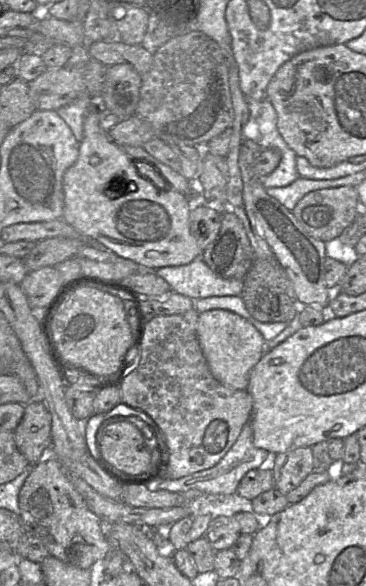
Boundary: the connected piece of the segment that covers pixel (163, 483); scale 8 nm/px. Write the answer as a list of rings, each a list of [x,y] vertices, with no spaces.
[[[247,422],[238,439],[225,454],[225,456],[213,467],[193,473],[180,479],[161,480],[150,490],[166,490],[169,492],[185,492],[198,490],[213,495],[230,495],[236,493],[238,485],[247,472],[261,467],[270,452],[257,448],[253,444],[253,429],[251,422]]]

